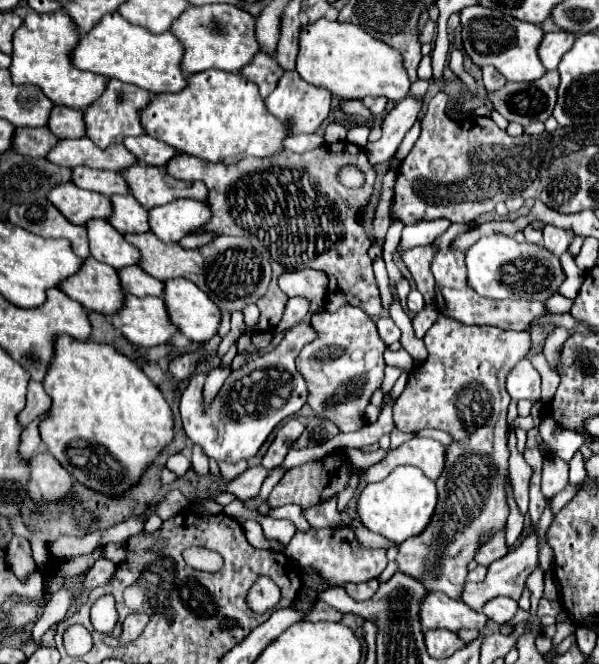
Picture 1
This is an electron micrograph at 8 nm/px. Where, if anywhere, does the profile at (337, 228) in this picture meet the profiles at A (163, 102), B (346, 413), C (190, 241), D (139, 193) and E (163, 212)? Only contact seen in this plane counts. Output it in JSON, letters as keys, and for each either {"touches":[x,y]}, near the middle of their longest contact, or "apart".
{"A":{"touches":[227,164]},"B":{"touches":[363,310]},"C":{"touches":[203,233]},"D":{"touches":[188,181]},"E":{"touches":[207,221]}}

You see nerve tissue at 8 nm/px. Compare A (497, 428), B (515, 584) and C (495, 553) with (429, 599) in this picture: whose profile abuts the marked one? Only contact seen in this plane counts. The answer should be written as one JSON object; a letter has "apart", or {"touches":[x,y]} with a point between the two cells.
{"A":{"touches":[444,593]},"B":{"touches":[469,606]},"C":"apart"}

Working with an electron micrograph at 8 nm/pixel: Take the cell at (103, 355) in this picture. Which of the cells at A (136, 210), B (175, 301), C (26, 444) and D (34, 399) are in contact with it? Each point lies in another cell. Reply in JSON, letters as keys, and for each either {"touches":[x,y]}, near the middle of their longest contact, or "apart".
{"A":"apart","B":"apart","C":{"touches":[38,431]},"D":{"touches":[48,395]}}

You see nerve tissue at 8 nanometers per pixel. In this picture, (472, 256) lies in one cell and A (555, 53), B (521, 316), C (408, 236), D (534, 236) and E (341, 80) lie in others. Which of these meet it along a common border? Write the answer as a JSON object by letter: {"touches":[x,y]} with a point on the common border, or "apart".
{"A":"apart","B":{"touches":[488,296]},"C":"apart","D":{"touches":[533,243]},"E":"apart"}

